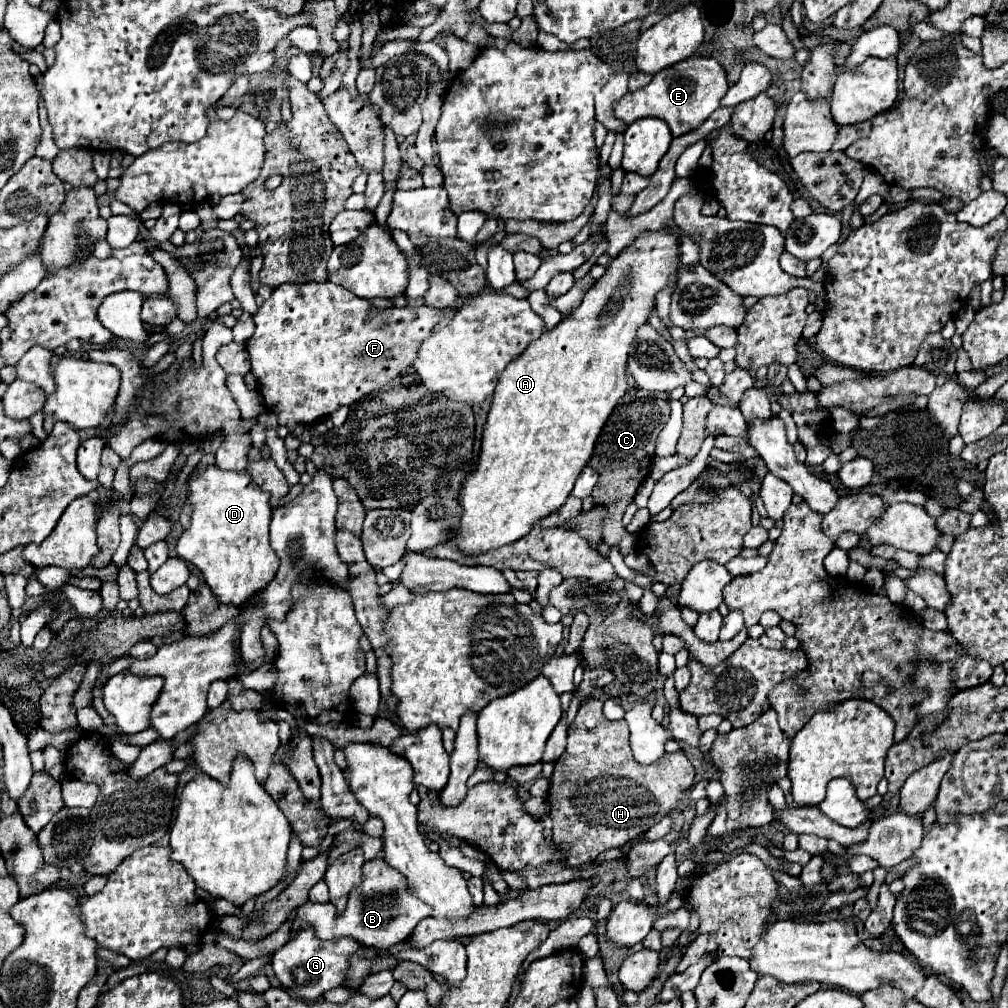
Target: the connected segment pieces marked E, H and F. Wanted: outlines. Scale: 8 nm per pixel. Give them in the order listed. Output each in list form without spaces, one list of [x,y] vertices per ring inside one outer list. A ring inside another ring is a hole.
[[[692,56],[654,74],[652,82],[636,90],[634,96],[622,96],[614,104],[614,114],[626,124],[632,124],[634,120],[648,116],[660,118],[670,126],[672,136],[682,136],[698,128],[702,120],[706,120],[720,106],[720,98],[726,94],[726,90],[728,82],[724,68],[714,58]]]
[[[590,698],[582,702],[576,720],[568,728],[566,754],[552,774],[546,798],[554,824],[552,840],[566,864],[578,868],[592,862],[600,852],[644,834],[678,806],[682,792],[692,784],[694,766],[682,752],[666,752],[650,766],[638,764],[630,750],[626,722],[608,720],[602,714],[602,700]]]
[[[332,282],[280,284],[253,316],[255,332],[246,342],[246,350],[252,360],[252,374],[260,382],[266,408],[278,416],[278,424],[294,428],[296,424],[312,424],[338,410],[338,406],[350,406],[412,366],[420,342],[430,336],[440,316],[442,310],[428,306],[374,308],[368,300]]]

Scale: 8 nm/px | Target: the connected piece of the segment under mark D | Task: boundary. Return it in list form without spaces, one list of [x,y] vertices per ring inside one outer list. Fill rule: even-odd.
[[[210,464],[206,468],[196,466],[188,476],[188,502],[192,514],[190,514],[190,526],[184,528],[182,536],[178,538],[176,552],[182,560],[194,564],[202,572],[204,582],[224,604],[240,606],[250,594],[264,590],[264,586],[274,578],[278,570],[280,560],[268,542],[268,526],[272,518],[272,508],[268,498],[270,494],[258,490],[252,484],[248,472],[220,470],[216,464]]]

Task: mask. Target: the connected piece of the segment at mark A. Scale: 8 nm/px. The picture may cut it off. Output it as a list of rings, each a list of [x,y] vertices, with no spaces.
[[[662,226],[662,230],[658,228],[658,230],[646,230],[646,232],[642,232],[630,246],[626,246],[626,250],[622,250],[616,258],[612,258],[612,262],[608,264],[604,276],[600,280],[596,280],[594,286],[584,294],[582,304],[576,310],[572,310],[570,314],[566,314],[560,320],[558,326],[554,326],[552,330],[546,330],[538,340],[530,342],[530,346],[526,346],[526,350],[520,356],[516,356],[506,366],[506,370],[502,372],[502,376],[498,380],[498,386],[494,390],[494,400],[492,400],[492,406],[490,406],[490,412],[488,412],[488,420],[486,420],[486,426],[484,426],[482,452],[480,452],[478,468],[466,480],[466,484],[464,484],[462,492],[460,492],[460,498],[458,498],[460,506],[462,506],[462,522],[456,528],[456,532],[454,532],[454,544],[458,546],[460,552],[464,552],[464,554],[478,554],[478,552],[488,552],[488,550],[512,544],[518,538],[526,536],[530,532],[530,528],[540,518],[544,518],[544,514],[552,514],[554,510],[558,510],[566,502],[566,498],[570,496],[570,492],[574,488],[576,476],[588,464],[588,460],[592,456],[592,450],[594,450],[594,444],[596,444],[596,438],[598,438],[602,426],[606,424],[606,420],[612,414],[612,410],[618,404],[618,400],[626,394],[626,388],[628,388],[628,382],[626,382],[626,360],[628,360],[630,346],[636,340],[638,328],[644,326],[644,324],[648,324],[648,318],[650,318],[650,314],[654,310],[656,294],[670,286],[670,278],[678,280],[678,266],[680,266],[680,260],[678,260],[680,258],[680,250],[678,248],[680,248],[678,232],[676,230],[668,230],[668,226]]]

